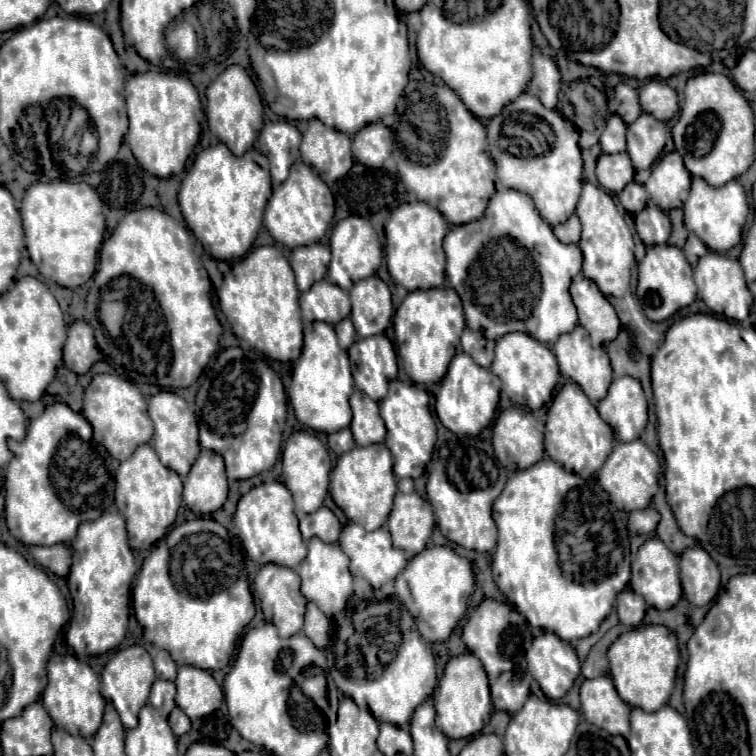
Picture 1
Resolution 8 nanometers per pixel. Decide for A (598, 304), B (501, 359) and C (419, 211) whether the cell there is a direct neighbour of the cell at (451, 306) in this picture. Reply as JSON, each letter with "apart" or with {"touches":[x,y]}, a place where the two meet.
{"A":"apart","B":"apart","C":{"touches":[424,289]}}

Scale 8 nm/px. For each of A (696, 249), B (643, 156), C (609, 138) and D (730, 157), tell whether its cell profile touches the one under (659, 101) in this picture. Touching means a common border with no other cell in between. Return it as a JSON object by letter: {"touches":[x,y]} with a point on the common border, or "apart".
{"A":"apart","B":{"touches":[654,117]},"C":"apart","D":{"touches":[677,113]}}

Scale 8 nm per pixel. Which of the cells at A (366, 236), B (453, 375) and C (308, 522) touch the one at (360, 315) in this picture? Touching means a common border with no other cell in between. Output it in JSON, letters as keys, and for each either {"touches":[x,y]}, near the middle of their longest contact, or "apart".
{"A":{"touches":[361,279]},"B":"apart","C":"apart"}

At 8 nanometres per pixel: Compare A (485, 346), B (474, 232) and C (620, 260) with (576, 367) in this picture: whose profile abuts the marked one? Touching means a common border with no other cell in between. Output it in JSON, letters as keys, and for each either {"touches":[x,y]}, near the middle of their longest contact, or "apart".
{"A":"apart","B":{"touches":[565,332]},"C":"apart"}

